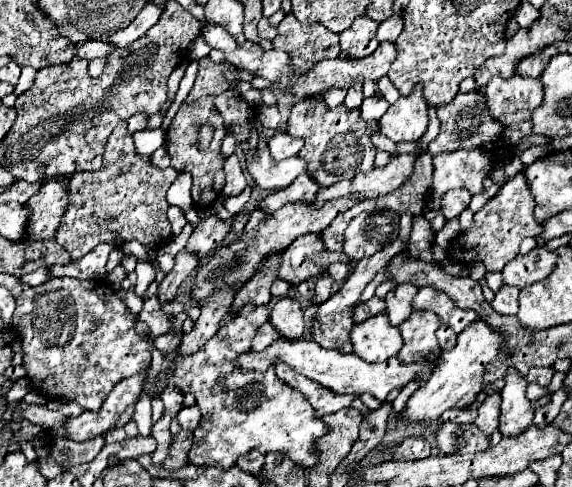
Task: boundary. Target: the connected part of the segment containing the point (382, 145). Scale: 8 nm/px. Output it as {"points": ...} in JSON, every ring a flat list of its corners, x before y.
{"points":[[375,133,373,135,373,145,381,151,387,151,389,155,397,155,397,145,393,141,389,141,383,133]]}

